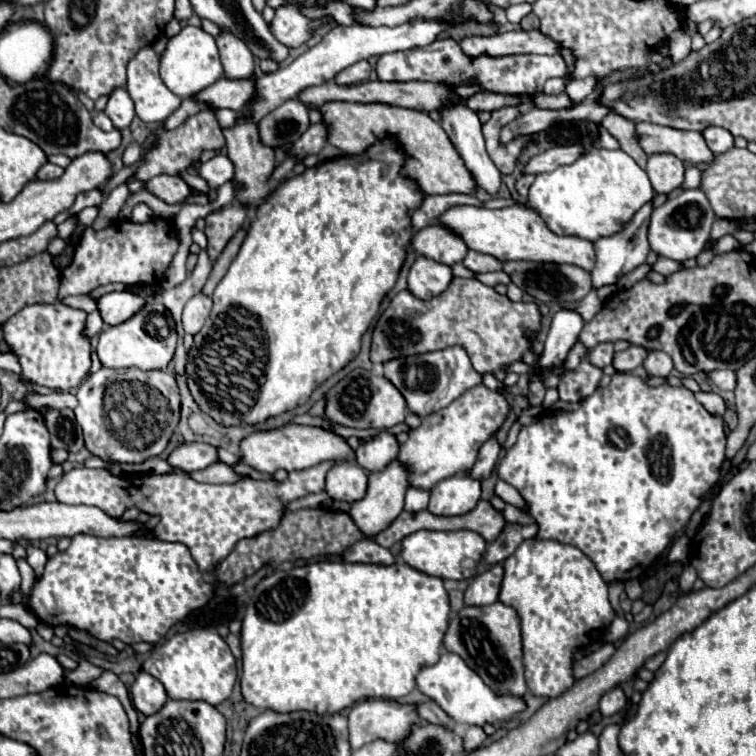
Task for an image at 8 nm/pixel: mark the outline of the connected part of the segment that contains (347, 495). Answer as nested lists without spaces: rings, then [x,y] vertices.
[[[345,460],[335,464],[327,472],[327,484],[325,492],[333,500],[345,500],[345,502],[357,502],[367,492],[367,474],[365,470],[355,464],[353,460]]]

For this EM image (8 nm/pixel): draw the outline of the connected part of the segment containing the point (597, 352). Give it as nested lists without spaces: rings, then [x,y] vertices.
[[[605,342],[605,344],[597,344],[591,352],[589,352],[589,362],[597,368],[605,368],[613,362],[613,356],[615,356],[615,350],[613,350],[613,344],[611,342]]]

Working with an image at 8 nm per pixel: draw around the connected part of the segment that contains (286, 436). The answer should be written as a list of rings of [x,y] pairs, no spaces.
[[[285,424],[279,428],[263,430],[263,432],[251,432],[241,442],[241,462],[251,466],[257,472],[273,474],[279,468],[301,470],[315,466],[323,460],[341,460],[341,458],[353,458],[353,450],[345,444],[345,438],[337,436],[335,432],[329,432],[325,428],[317,426],[299,426],[299,424]]]

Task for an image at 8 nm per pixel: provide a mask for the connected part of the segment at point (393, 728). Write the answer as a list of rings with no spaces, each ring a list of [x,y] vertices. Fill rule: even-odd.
[[[395,700],[357,702],[349,712],[351,750],[357,750],[375,738],[399,742],[399,738],[407,738],[411,722],[425,722],[415,714],[415,704],[399,704]]]

